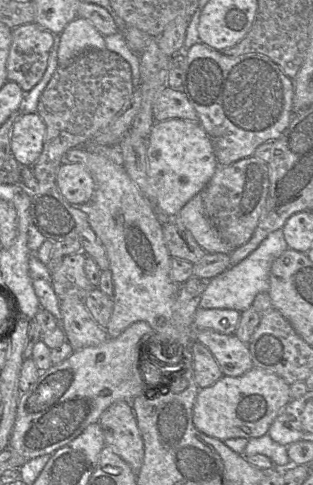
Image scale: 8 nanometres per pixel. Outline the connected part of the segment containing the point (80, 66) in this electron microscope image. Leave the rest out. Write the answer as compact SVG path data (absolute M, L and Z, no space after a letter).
M107 48L89 49L57 67L38 102L37 113L46 125L46 136L42 153L32 166L37 188L29 207L31 223L46 240L77 240L82 252L91 257L101 271L109 270L105 248L89 224L86 208L70 204L60 193L56 175L67 151L83 146L106 128L133 92L131 67L124 58Z

